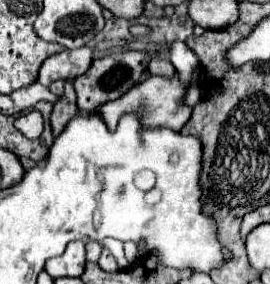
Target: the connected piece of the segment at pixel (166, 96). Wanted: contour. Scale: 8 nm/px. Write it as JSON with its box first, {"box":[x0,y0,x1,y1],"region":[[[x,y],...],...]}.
{"box":[97,72,191,130],"region":[[[177,72],[171,78],[169,76],[147,76],[145,82],[135,84],[121,98],[117,98],[117,100],[113,100],[109,104],[99,106],[97,112],[103,114],[103,120],[105,120],[105,124],[111,130],[115,128],[115,124],[119,122],[119,118],[121,118],[123,112],[137,112],[137,114],[141,114],[141,120],[143,120],[143,124],[147,128],[165,126],[165,128],[171,128],[171,130],[179,130],[191,118],[191,106],[185,104],[187,88],[189,88],[189,84],[183,84]]]}

